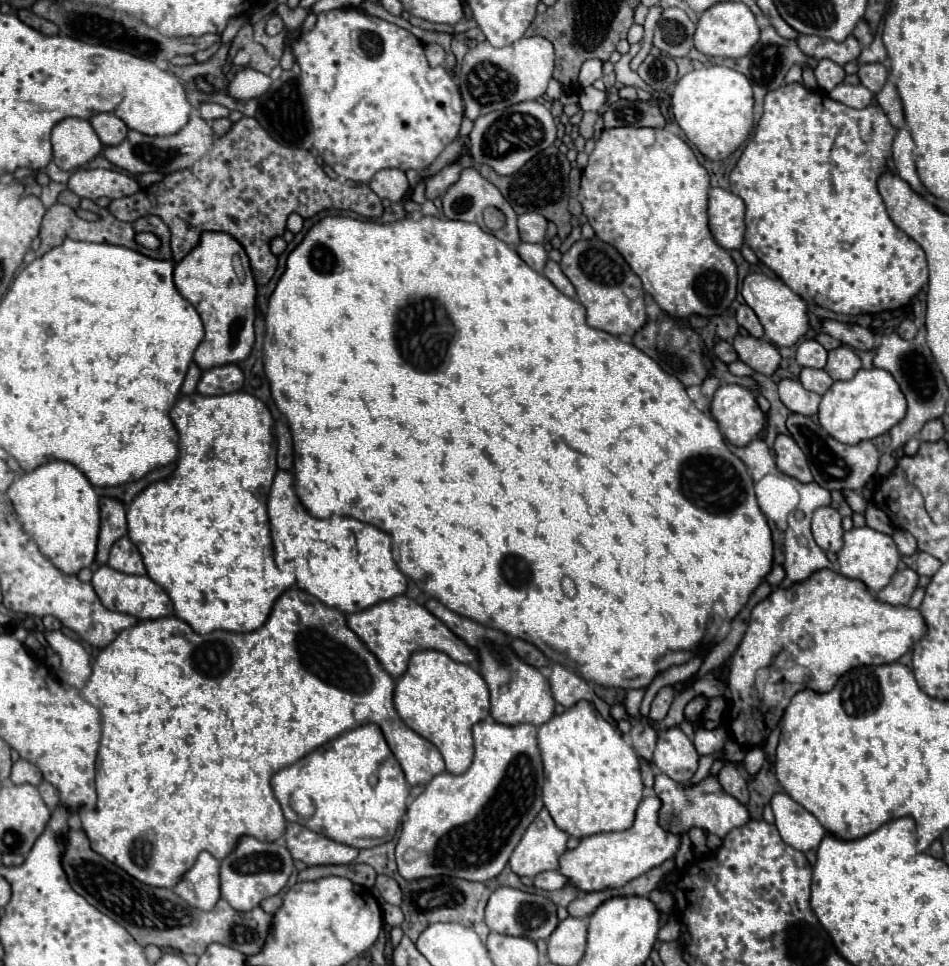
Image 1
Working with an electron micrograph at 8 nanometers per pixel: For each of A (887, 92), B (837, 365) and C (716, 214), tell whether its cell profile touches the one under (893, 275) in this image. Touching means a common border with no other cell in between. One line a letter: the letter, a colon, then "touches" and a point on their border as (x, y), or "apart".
A: touches (885, 114)
B: apart
C: touches (744, 211)

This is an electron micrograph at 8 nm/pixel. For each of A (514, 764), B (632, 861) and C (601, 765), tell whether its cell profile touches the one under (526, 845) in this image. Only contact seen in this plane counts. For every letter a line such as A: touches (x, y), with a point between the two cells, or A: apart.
A: touches (521, 837)
B: touches (560, 858)
C: touches (555, 823)

